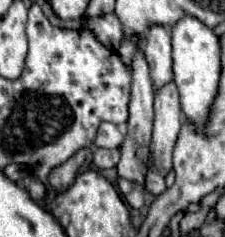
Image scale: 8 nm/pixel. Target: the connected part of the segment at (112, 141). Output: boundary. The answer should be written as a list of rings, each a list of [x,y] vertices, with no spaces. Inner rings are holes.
[[[103,123],[99,125],[99,131],[97,131],[97,137],[95,137],[95,145],[97,147],[105,147],[105,149],[119,149],[121,143],[123,143],[123,133],[117,125],[113,123]]]

